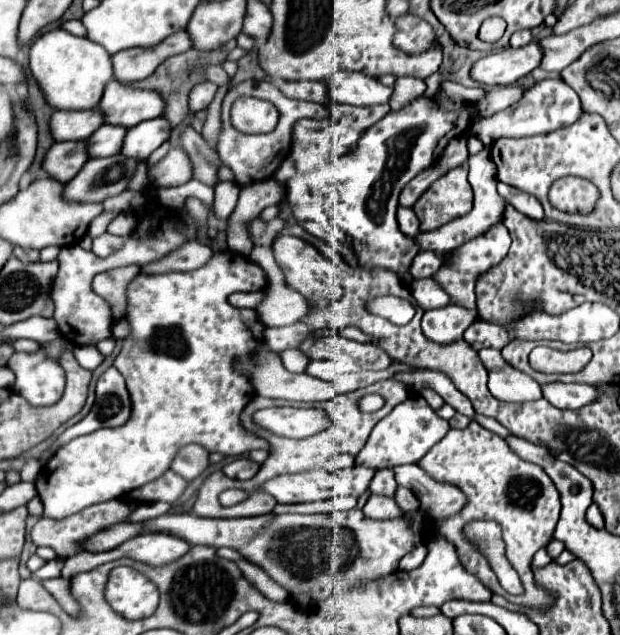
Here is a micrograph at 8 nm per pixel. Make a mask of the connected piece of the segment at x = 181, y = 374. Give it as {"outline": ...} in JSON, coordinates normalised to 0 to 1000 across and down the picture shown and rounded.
{"outline":[[[348,398],[335,417],[316,424],[316,427],[300,427],[300,430],[258,430],[258,433],[232,433],[232,430],[223,430],[203,452],[203,471],[206,471],[206,483],[203,483],[203,506],[210,512],[210,528],[200,531],[197,537],[197,553],[194,559],[184,565],[184,578],[197,587],[197,594],[203,597],[203,609],[210,616],[210,628],[213,628],[213,657],[194,669],[194,672],[177,672],[177,676],[158,676],[145,685],[132,685],[132,688],[123,688],[116,694],[110,694],[103,704],[97,704],[87,720],[84,720],[84,729],[81,729],[81,742],[77,742],[77,729],[68,735],[61,754],[58,754],[58,770],[61,770],[61,780],[71,792],[71,814],[87,814],[87,817],[100,817],[100,814],[110,814],[142,795],[155,795],[161,789],[177,789],[181,783],[200,783],[203,776],[255,754],[265,742],[271,742],[274,735],[274,726],[281,723],[281,717],[287,713],[290,704],[303,701],[303,698],[316,698],[316,701],[326,701],[332,710],[339,713],[358,713],[361,720],[381,720],[381,717],[394,717],[394,710],[406,710],[406,707],[432,707],[432,698],[419,688],[413,688],[410,682],[397,679],[387,666],[387,650],[394,644],[394,638],[400,635],[400,625],[406,625],[406,606],[403,600],[387,591],[384,584],[374,581],[374,572],[377,572],[377,562],[384,559],[397,559],[397,556],[413,556],[419,550],[426,550],[426,540],[423,540],[423,509],[416,506],[413,499],[413,490],[410,487],[374,487],[374,480],[368,477],[368,465],[381,461],[381,458],[394,458],[394,461],[403,461],[403,458],[419,458],[426,455],[429,449],[429,436],[426,430],[416,424],[416,417],[403,414],[397,405],[384,402],[384,398]]]}

